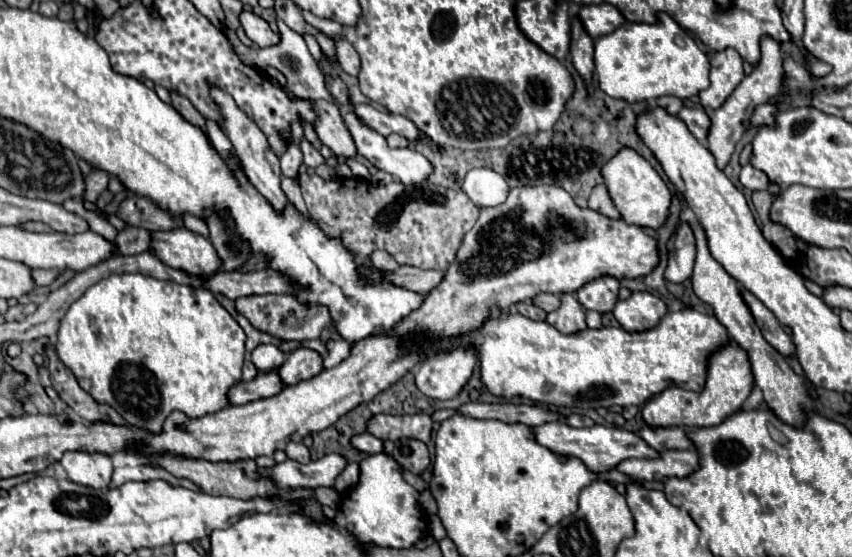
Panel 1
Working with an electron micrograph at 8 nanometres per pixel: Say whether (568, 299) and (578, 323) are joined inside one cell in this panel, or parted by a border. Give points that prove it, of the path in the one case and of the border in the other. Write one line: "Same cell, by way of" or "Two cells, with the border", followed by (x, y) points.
Same cell, by way of (573, 311)

